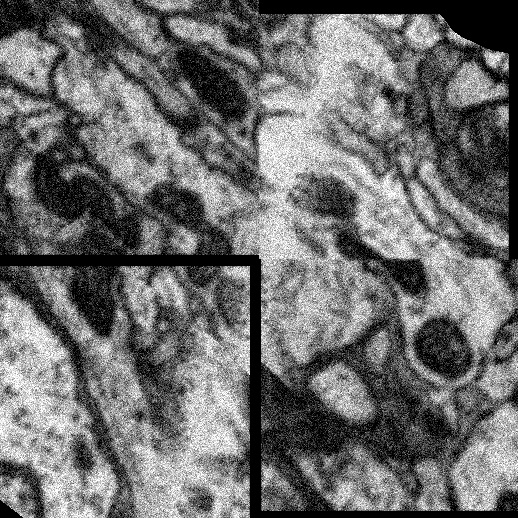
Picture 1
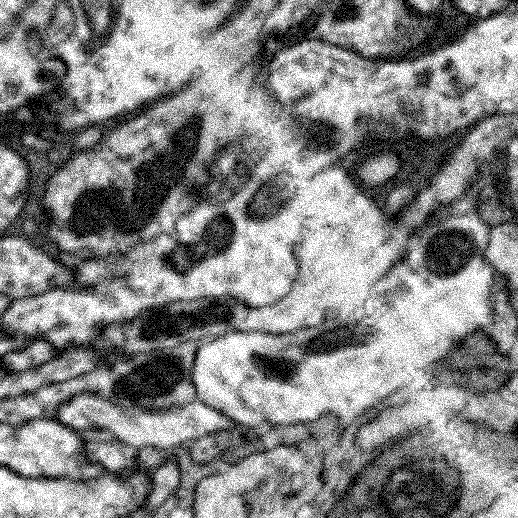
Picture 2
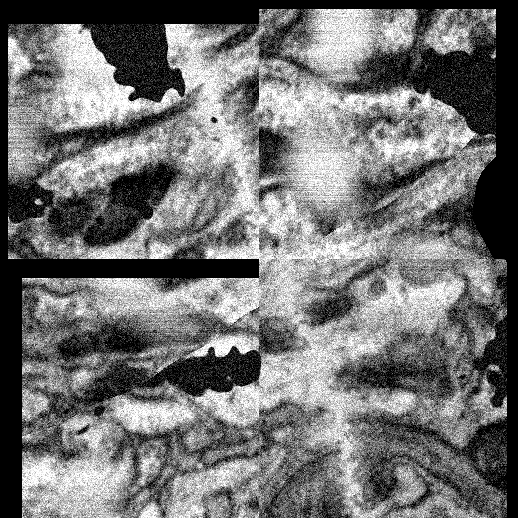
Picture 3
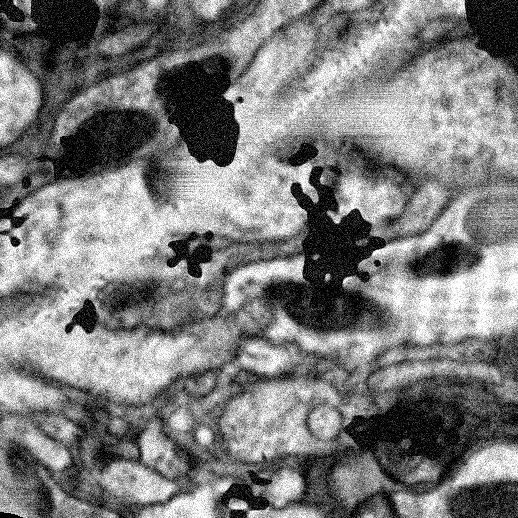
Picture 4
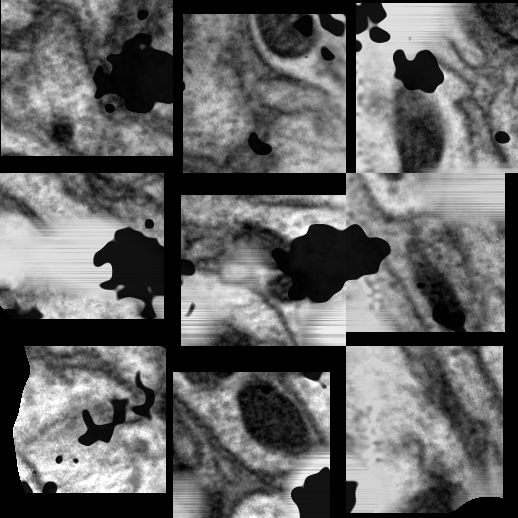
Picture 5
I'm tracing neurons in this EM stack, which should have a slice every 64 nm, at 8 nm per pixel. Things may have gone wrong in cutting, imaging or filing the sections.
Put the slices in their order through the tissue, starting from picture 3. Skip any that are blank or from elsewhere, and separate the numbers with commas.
3, 2, 1, 5, 4

